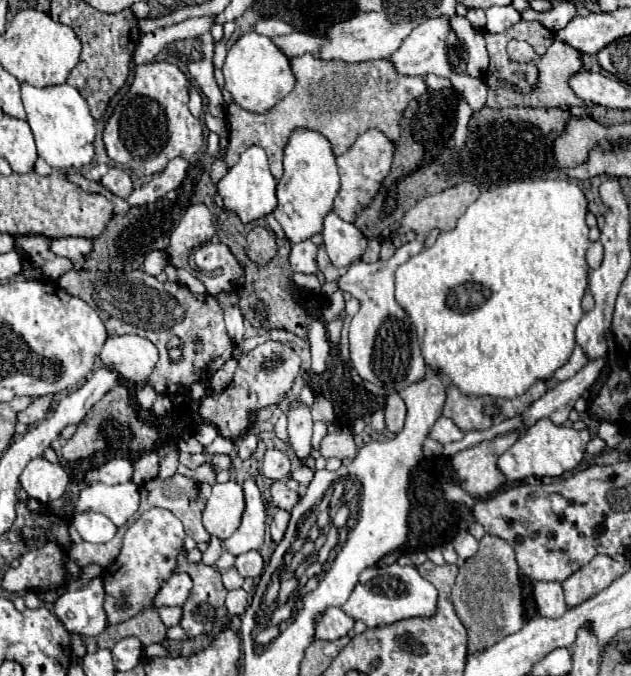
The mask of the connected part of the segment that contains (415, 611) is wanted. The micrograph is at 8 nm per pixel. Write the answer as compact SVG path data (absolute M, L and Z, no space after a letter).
M395 562L383 568L363 570L355 590L341 608L347 616L365 622L369 628L381 628L407 618L431 618L437 610L437 590L417 572L415 566L399 566Z

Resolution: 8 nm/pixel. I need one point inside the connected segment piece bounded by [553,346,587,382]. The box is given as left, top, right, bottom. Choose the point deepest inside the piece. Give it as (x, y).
(578, 360)

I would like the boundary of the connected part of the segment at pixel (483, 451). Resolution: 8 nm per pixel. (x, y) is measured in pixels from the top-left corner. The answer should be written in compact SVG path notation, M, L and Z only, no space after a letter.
M509 432L507 436L497 436L475 448L457 452L451 458L455 480L469 496L483 498L505 482L505 476L497 468L497 458L515 444L517 436L517 432Z

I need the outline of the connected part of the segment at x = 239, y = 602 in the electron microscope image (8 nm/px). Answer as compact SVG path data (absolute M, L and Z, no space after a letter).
M237 588L237 590L229 590L227 594L227 610L231 616L239 616L247 610L249 606L249 594L243 590L243 588Z

